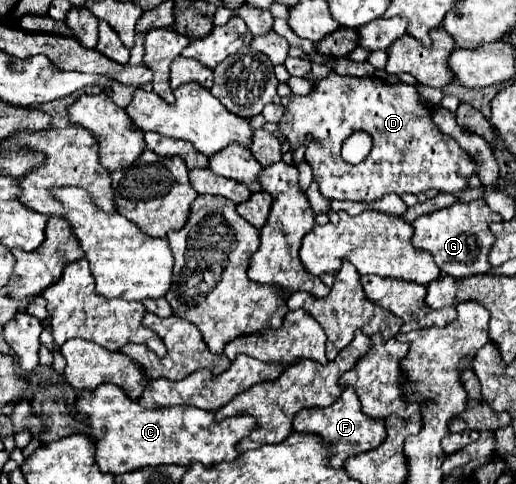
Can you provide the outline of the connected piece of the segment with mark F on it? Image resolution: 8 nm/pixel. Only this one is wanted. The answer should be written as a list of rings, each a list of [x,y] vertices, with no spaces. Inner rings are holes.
[[[347,387],[341,393],[341,397],[329,407],[323,407],[323,409],[305,407],[305,409],[301,409],[293,419],[293,429],[299,433],[303,433],[303,431],[305,433],[317,433],[325,441],[329,441],[333,445],[333,455],[331,455],[333,467],[341,467],[343,461],[347,461],[349,457],[377,449],[385,441],[385,435],[387,435],[383,419],[371,419],[361,411],[361,403],[359,403],[353,387]]]

